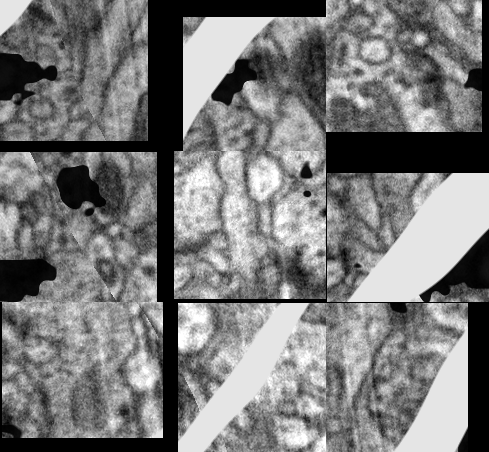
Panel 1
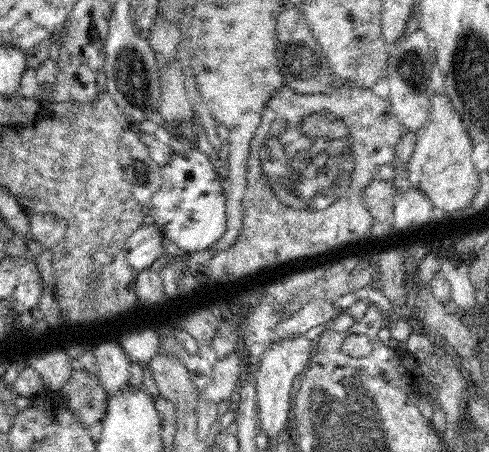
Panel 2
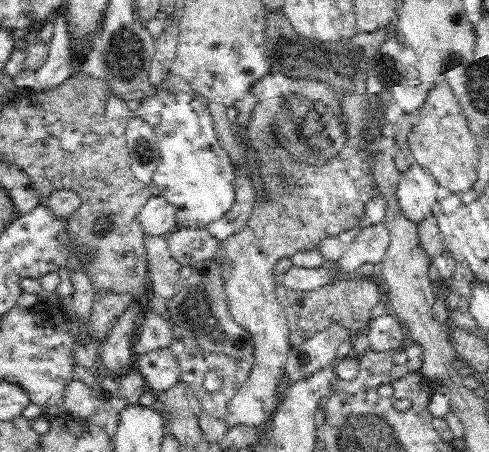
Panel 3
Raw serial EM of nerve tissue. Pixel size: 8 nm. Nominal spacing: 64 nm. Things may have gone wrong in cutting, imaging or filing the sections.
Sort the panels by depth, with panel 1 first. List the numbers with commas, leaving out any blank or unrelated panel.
1, 2, 3

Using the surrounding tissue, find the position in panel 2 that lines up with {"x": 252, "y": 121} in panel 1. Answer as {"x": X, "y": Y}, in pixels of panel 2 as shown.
{"x": 398, "y": 129}

